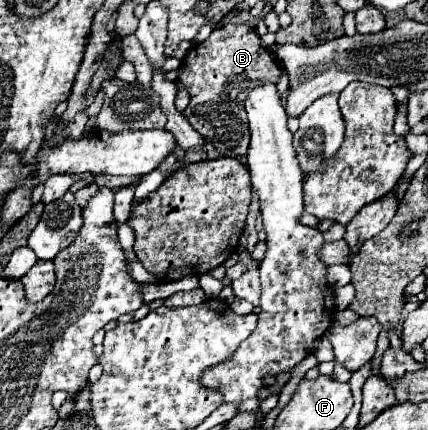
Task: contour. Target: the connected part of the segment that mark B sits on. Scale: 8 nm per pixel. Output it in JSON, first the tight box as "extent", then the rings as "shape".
{"extent":[177,22,289,156],"shape":[[[243,22],[215,28],[205,42],[193,44],[177,72],[177,82],[183,84],[191,96],[191,102],[183,112],[185,118],[205,140],[213,142],[221,156],[243,156],[249,150],[249,124],[245,116],[249,90],[259,82],[277,84],[281,76],[289,76],[275,54],[261,46],[255,28]]]}

